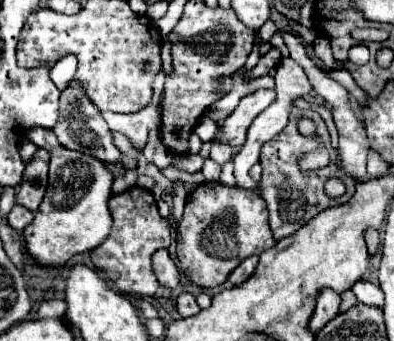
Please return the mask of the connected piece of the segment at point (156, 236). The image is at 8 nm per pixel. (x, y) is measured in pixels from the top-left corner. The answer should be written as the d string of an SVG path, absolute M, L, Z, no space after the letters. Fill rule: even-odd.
M131 187L121 195L113 195L109 201L113 227L109 237L91 251L91 261L101 269L121 291L153 295L159 287L151 267L151 257L159 249L169 249L173 243L171 221L163 219L157 211L157 203L147 189Z

